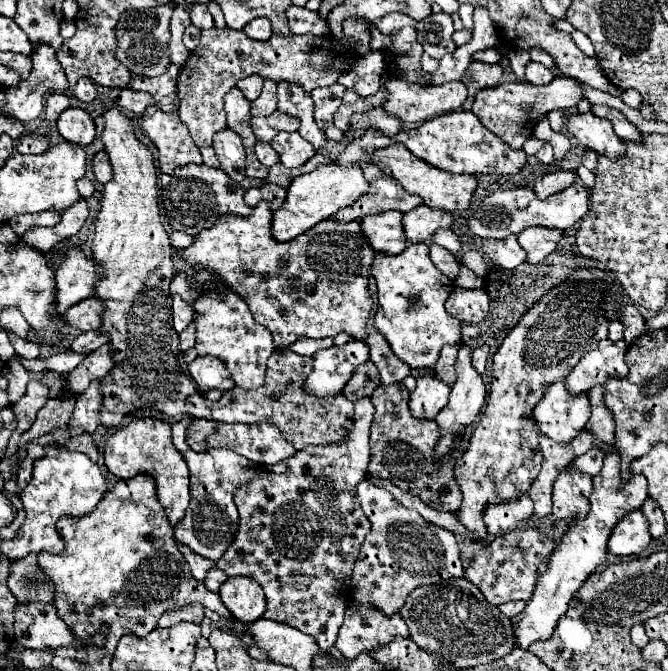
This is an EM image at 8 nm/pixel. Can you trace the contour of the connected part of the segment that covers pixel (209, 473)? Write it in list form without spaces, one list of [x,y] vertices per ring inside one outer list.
[[[183,416],[179,422],[173,424],[173,444],[179,448],[179,452],[185,456],[187,466],[189,466],[189,476],[191,476],[191,502],[185,512],[185,516],[177,522],[175,540],[189,546],[193,552],[209,558],[209,560],[219,560],[225,550],[233,544],[239,528],[239,512],[233,502],[233,492],[235,488],[247,484],[253,474],[249,474],[247,460],[239,456],[233,450],[227,448],[213,448],[205,452],[195,452],[187,444],[187,428],[193,424],[193,416]]]

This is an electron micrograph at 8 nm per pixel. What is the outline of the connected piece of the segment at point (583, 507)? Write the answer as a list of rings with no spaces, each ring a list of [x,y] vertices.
[[[573,466],[565,468],[553,484],[553,516],[567,524],[573,520],[585,520],[591,494],[591,478],[577,472]]]

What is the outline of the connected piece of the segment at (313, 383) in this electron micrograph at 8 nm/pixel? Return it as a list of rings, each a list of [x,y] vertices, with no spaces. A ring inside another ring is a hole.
[[[349,340],[343,346],[331,346],[313,354],[313,370],[303,382],[303,392],[325,400],[341,394],[355,368],[369,360],[369,346],[361,340]]]

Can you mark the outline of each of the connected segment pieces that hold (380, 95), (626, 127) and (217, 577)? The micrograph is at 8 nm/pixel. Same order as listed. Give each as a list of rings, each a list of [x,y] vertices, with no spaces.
[[[381,80],[381,86],[379,86],[379,92],[377,92],[375,96],[363,98],[363,96],[359,96],[359,94],[353,92],[353,90],[345,90],[343,102],[341,102],[341,106],[337,108],[337,112],[335,112],[333,124],[335,124],[339,130],[349,132],[349,128],[351,128],[349,118],[351,118],[355,112],[365,112],[365,110],[369,110],[369,108],[373,108],[373,106],[381,106],[381,104],[387,100],[387,96],[389,96],[389,92],[387,92],[387,88],[383,86],[383,80]]]
[[[593,104],[591,112],[597,114],[597,116],[601,116],[601,118],[611,120],[617,136],[621,136],[623,140],[631,140],[631,142],[637,142],[637,144],[643,142],[643,132],[635,124],[631,124],[619,110],[613,110],[613,108],[601,106],[601,104]]]
[[[213,568],[213,572],[209,572],[209,576],[203,580],[203,584],[205,584],[211,592],[218,593],[219,586],[221,586],[225,580],[227,580],[227,576],[225,576],[219,568]]]

